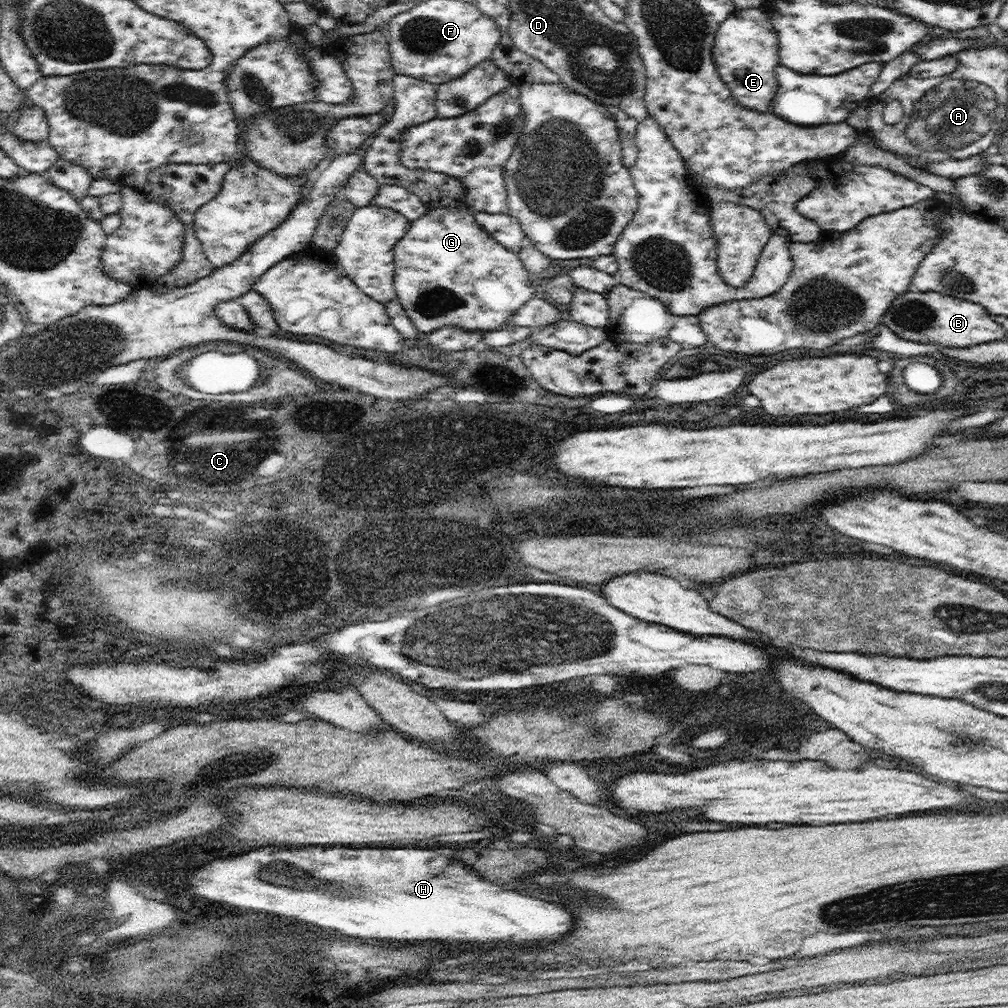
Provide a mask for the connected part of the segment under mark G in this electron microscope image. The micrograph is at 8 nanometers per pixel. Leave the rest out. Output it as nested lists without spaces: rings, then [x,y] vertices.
[[[466,204],[457,207],[440,208],[428,206],[426,212],[424,212],[420,218],[411,221],[410,228],[406,231],[406,234],[404,234],[399,242],[396,242],[393,261],[395,266],[393,285],[398,302],[403,306],[403,309],[410,317],[413,325],[423,336],[446,325],[457,326],[464,330],[479,330],[483,332],[496,330],[498,326],[506,326],[508,325],[510,317],[516,314],[516,311],[520,310],[520,308],[532,298],[532,294],[534,294],[535,291],[534,281],[530,277],[529,272],[524,268],[523,262],[518,258],[518,253],[508,250],[508,248],[496,242],[496,239],[492,238],[492,236],[476,222],[474,211]]]

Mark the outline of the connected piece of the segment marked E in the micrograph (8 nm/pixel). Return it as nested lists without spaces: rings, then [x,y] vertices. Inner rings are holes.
[[[755,7],[732,12],[718,27],[711,53],[720,78],[740,106],[772,113],[772,100],[778,90],[775,68],[779,64],[779,41],[766,11]]]

